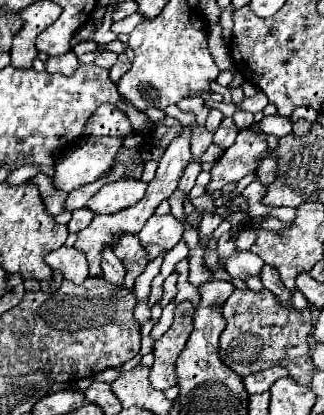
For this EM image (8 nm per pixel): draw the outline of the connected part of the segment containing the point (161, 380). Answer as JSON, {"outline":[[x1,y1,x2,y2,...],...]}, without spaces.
{"outline":[[179,303,179,311,175,311,171,329,155,341,155,347,153,347,155,363,151,367,149,381,159,391,165,391,167,387,177,383,175,361,183,351,183,345,191,333,193,313,195,313,195,307,191,303]]}

